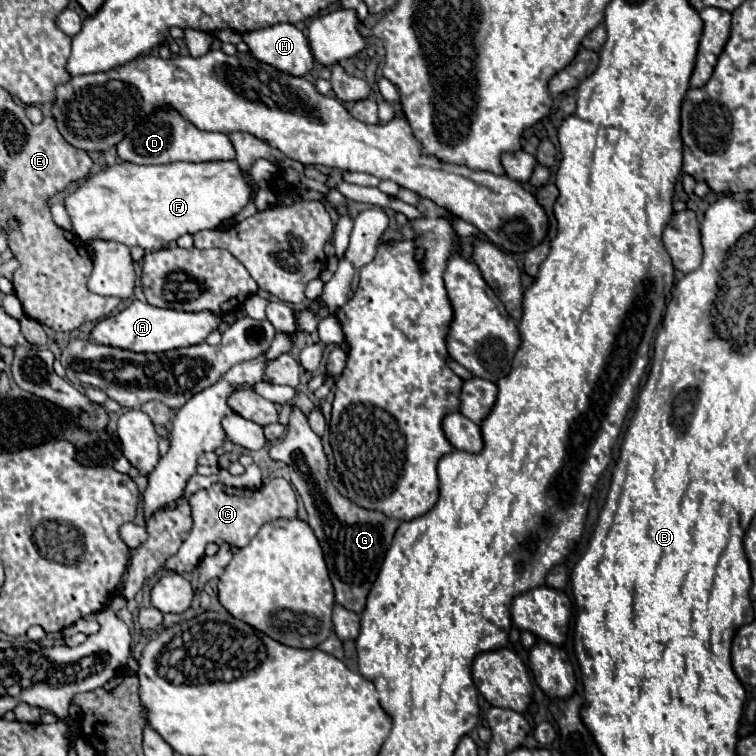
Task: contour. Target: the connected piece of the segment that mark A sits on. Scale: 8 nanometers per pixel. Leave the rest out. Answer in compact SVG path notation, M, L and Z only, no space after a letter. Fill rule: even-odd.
M134 300L120 314L98 322L92 332L92 338L98 344L116 346L132 352L166 352L182 346L202 344L208 338L208 334L220 326L220 322L222 316L216 312L176 312Z

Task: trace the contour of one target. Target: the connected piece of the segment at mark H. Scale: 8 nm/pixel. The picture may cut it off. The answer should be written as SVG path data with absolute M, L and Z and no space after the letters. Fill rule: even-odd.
M276 24L264 30L246 32L242 40L256 60L274 66L280 72L304 76L314 66L306 36L292 24Z

